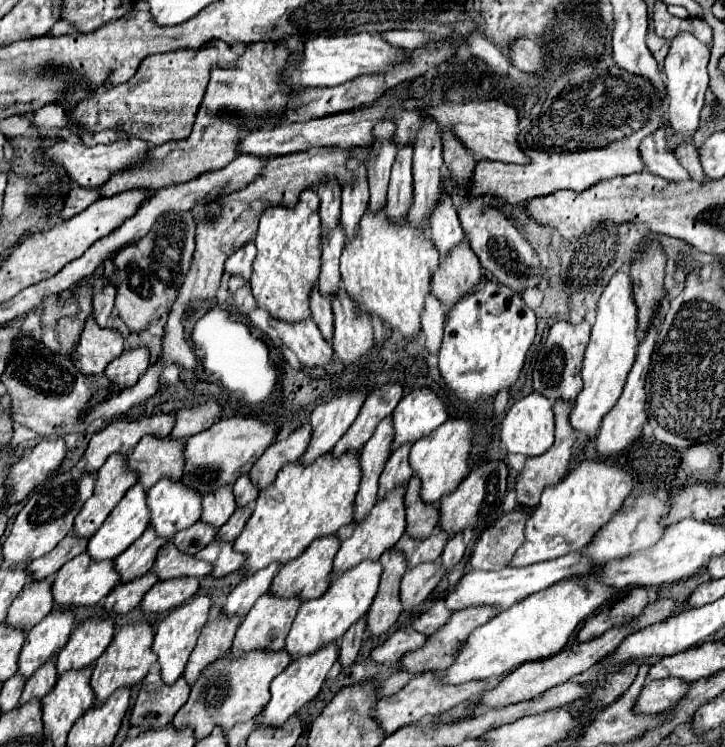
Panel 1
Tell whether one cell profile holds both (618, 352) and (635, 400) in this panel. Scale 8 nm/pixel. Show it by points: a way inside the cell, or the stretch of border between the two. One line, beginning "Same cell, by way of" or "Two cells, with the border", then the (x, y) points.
Two cells, with the border (602, 422), (605, 414), (614, 406), (614, 403), (617, 402), (618, 397), (623, 391), (627, 374), (629, 374), (629, 370), (633, 367), (641, 334)

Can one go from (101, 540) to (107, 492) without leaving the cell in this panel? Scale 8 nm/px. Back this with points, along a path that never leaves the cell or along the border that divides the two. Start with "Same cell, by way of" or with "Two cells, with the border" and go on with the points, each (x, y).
Two cells, with the border (88, 539), (97, 532), (101, 524), (107, 519), (107, 516), (123, 499), (123, 496), (137, 483)

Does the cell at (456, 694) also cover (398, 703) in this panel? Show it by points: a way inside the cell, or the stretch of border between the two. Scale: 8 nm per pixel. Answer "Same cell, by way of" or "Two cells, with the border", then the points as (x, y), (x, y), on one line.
Same cell, by way of (428, 699)

